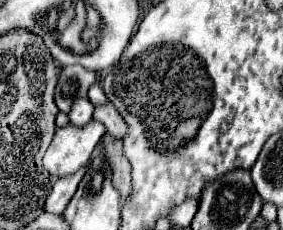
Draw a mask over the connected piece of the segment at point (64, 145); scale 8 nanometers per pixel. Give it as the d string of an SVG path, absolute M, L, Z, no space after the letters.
M93 120L85 126L67 124L63 128L57 128L53 142L49 144L43 156L45 170L49 170L49 174L57 178L65 174L73 174L77 168L89 162L89 156L97 146L99 138L103 136L103 132L105 126Z

